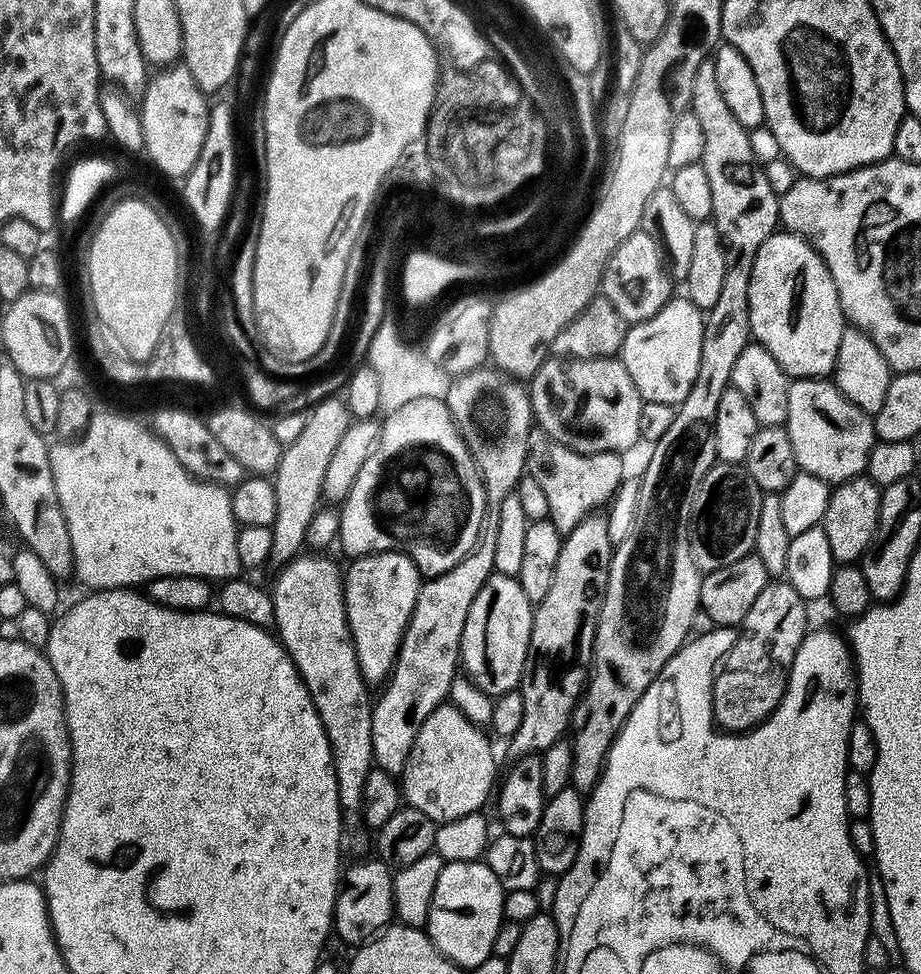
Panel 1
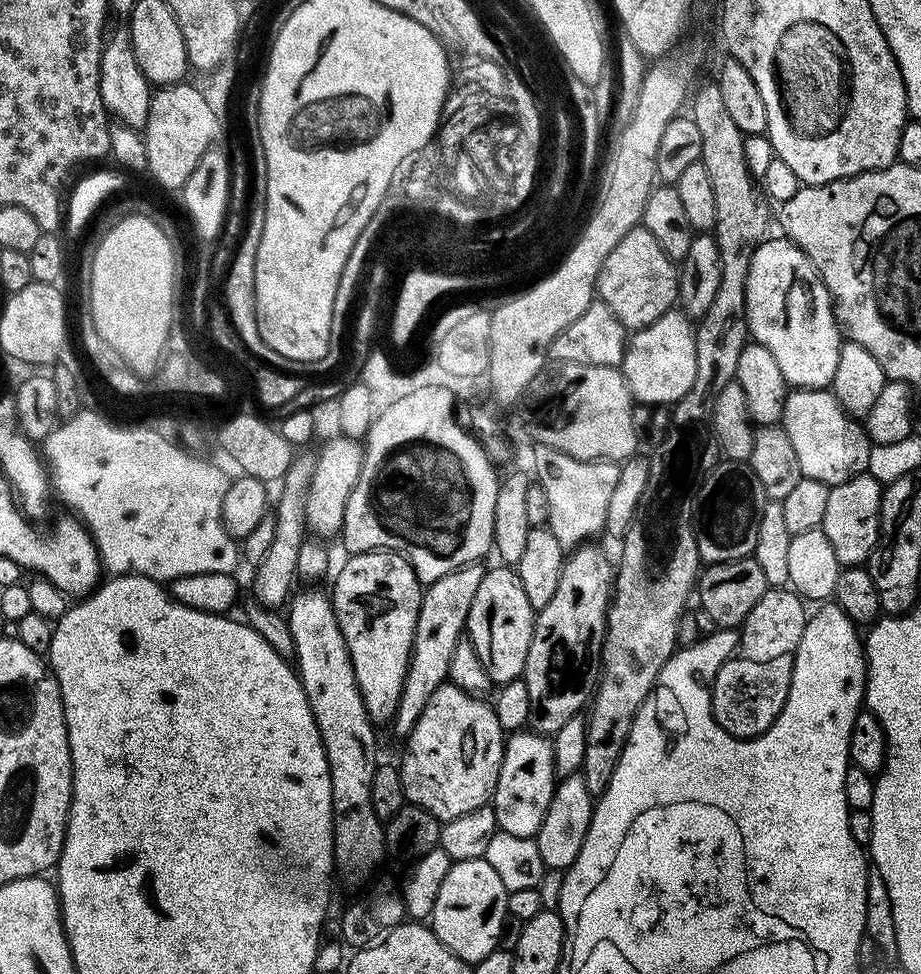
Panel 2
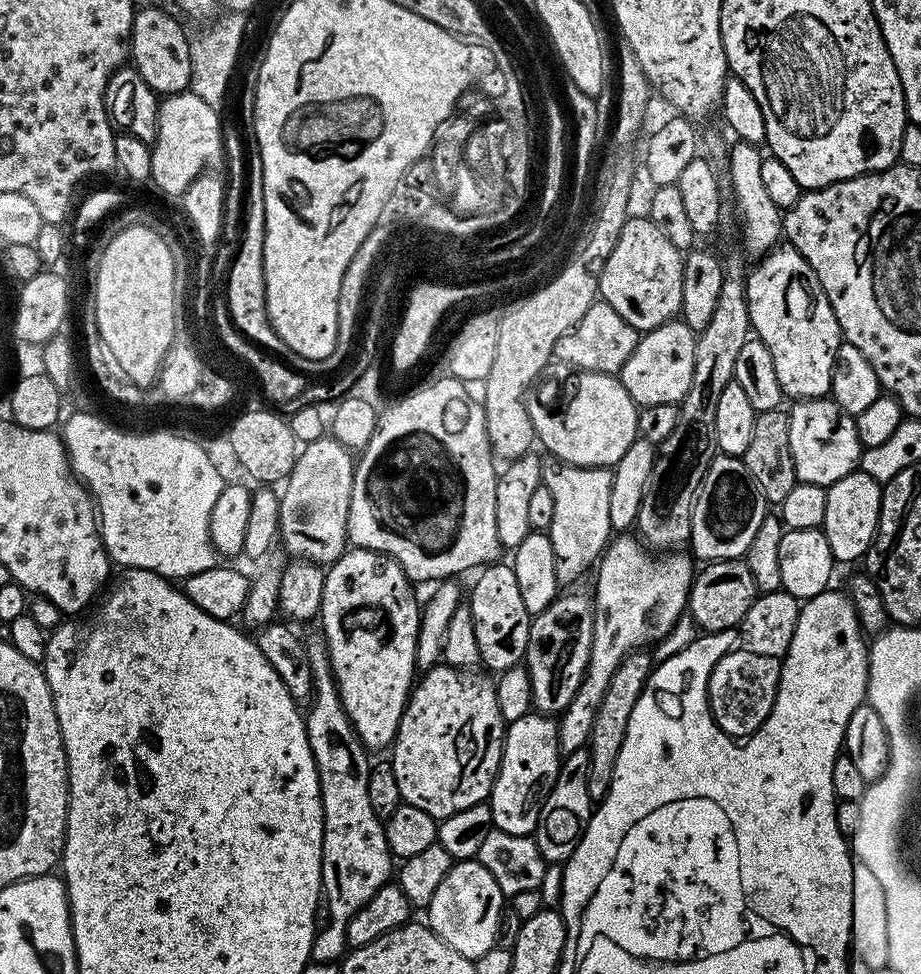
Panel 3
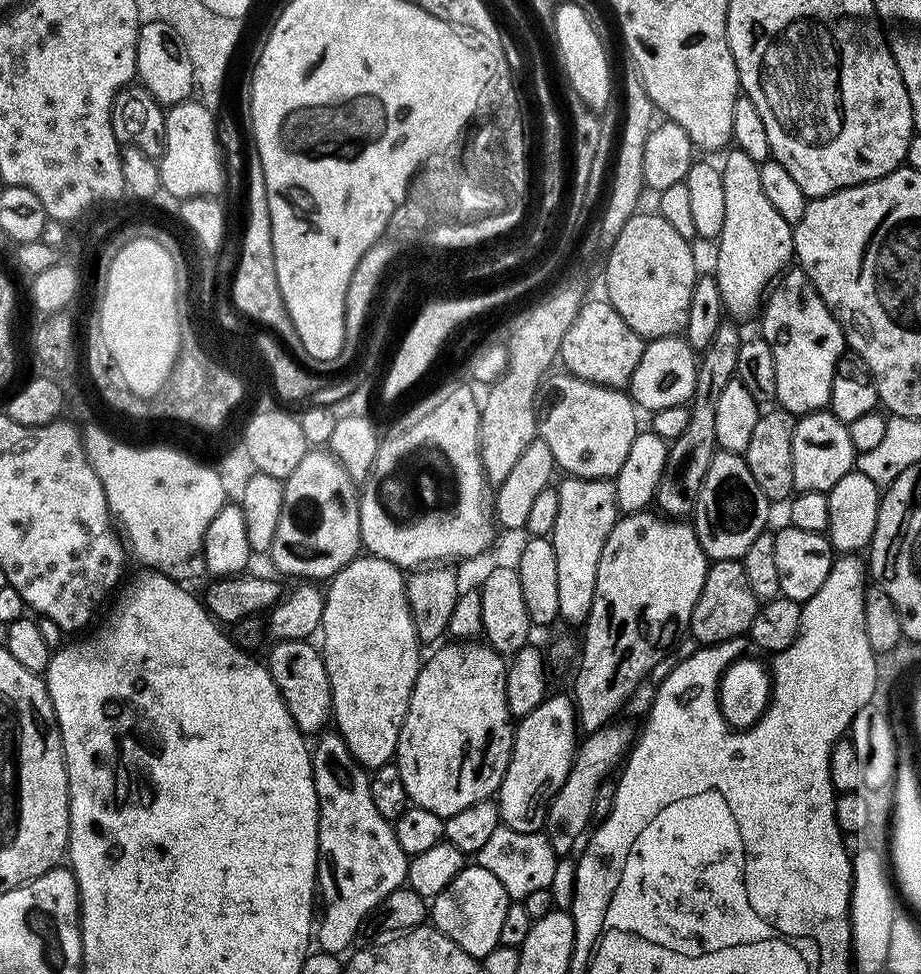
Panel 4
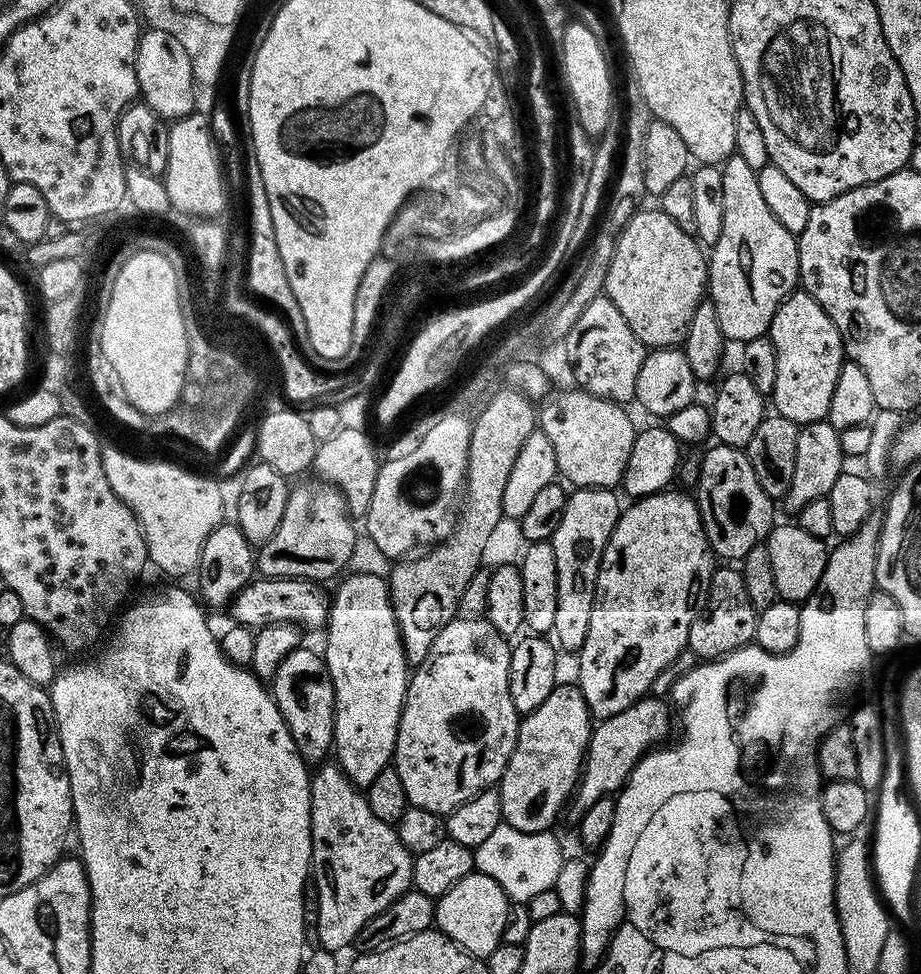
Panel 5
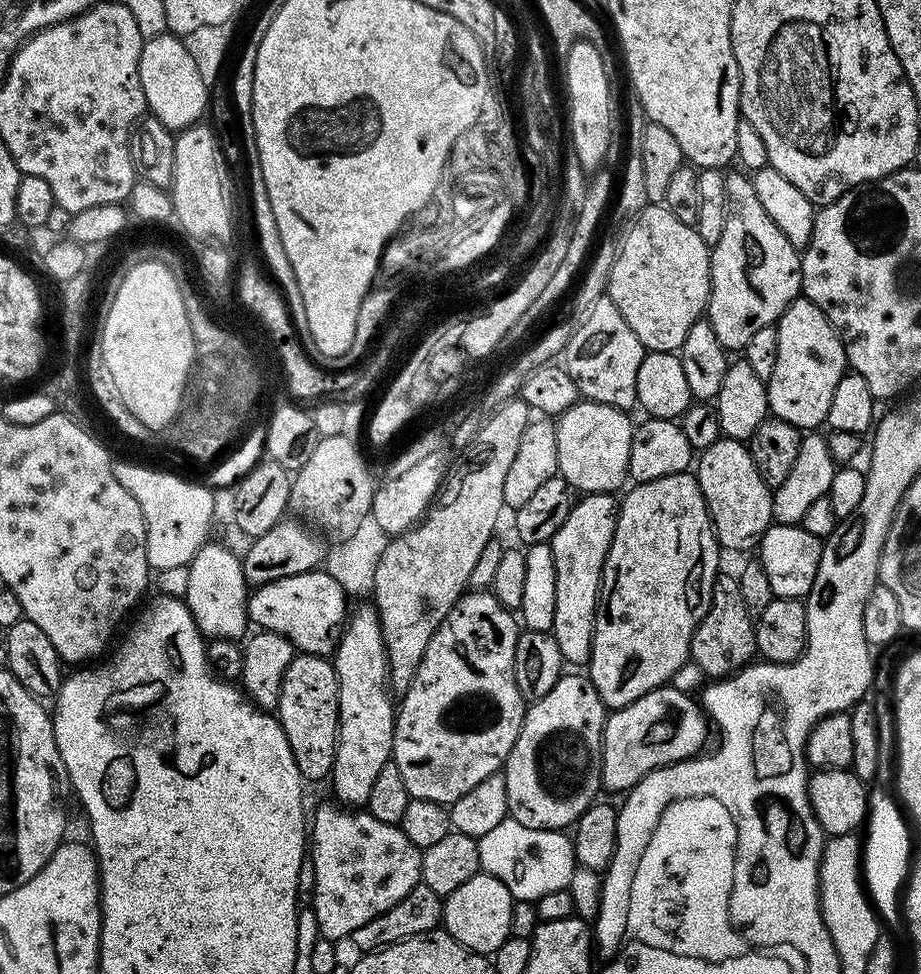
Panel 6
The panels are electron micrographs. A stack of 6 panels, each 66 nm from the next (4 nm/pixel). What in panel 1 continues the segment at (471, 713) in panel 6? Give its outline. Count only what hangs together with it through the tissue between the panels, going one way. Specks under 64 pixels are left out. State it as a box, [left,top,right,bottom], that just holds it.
[402,702,498,824]

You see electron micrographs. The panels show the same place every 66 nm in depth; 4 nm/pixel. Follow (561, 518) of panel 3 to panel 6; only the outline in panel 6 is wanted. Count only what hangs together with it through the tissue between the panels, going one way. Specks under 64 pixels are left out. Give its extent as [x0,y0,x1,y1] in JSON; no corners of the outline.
[550,492,618,665]

